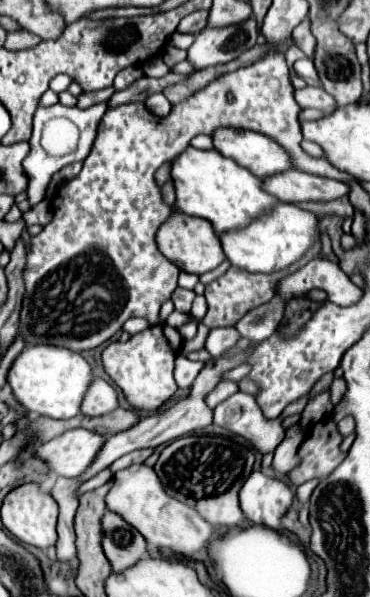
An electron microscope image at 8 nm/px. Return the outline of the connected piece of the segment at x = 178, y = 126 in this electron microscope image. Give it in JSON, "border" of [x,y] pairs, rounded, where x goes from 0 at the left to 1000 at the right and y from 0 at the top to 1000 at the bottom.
{"border":[[[735,89],[676,112],[638,116],[605,132],[573,136],[562,146],[508,162],[497,173],[465,179],[449,196],[422,196],[389,173],[341,173],[292,183],[265,209],[265,226],[254,233],[249,253],[227,270],[222,286],[178,303],[151,333],[141,333],[141,370],[81,400],[65,447],[70,491],[54,521],[54,561],[70,578],[157,578],[200,588],[232,588],[276,578],[303,561],[314,561],[335,538],[351,531],[389,531],[405,544],[432,544],[432,511],[459,501],[465,487],[481,481],[486,451],[470,447],[422,410],[422,390],[443,370],[465,360],[465,350],[443,340],[432,313],[422,310],[416,290],[432,276],[476,260],[486,260],[530,226],[573,226],[595,213],[632,216],[686,216],[746,233],[762,246],[778,246],[800,266],[811,266],[811,283],[854,290],[865,296],[897,296],[914,303],[946,303],[941,290],[903,283],[881,266],[838,263],[816,253],[816,219],[805,206],[805,189],[816,186],[795,166],[795,142],[784,136],[784,116],[762,89]]]}

